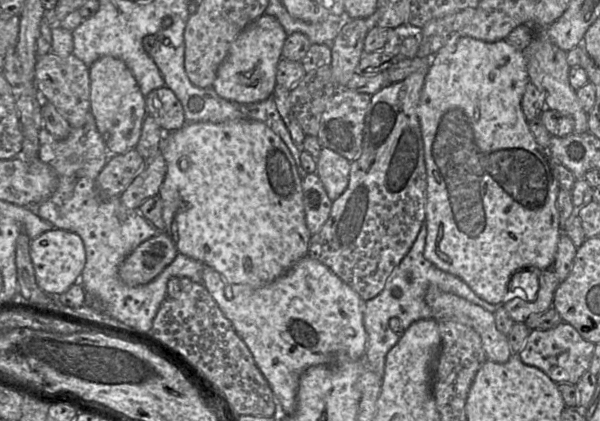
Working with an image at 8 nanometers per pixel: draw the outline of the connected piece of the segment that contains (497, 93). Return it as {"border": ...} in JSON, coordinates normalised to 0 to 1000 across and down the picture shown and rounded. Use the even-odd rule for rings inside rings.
{"border":[[[767,88],[743,105],[722,131],[697,252],[712,406],[708,518],[712,561],[707,610],[728,637],[772,665],[793,701],[822,724],[837,724],[838,708],[845,696],[845,677],[858,646],[868,639],[908,641],[920,637],[935,561],[928,496],[928,466],[933,444],[922,413],[925,385],[912,354],[895,340],[870,261],[870,230],[882,192],[878,147],[870,121],[850,107],[843,93],[808,100],[787,88]]]}

